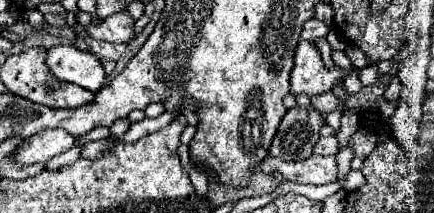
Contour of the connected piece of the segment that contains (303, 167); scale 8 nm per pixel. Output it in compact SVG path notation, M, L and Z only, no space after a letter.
M269 156L261 164L261 170L265 174L277 172L289 182L301 182L301 184L313 184L313 186L333 182L338 174L335 156L311 156L299 162L285 162L281 158Z

